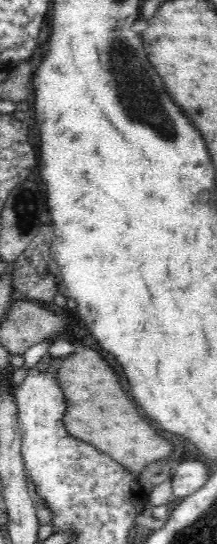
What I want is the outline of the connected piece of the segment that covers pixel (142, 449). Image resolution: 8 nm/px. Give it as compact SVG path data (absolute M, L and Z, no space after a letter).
M95 350L71 353L62 359L57 381L67 397L63 421L69 434L107 453L122 468L133 473L134 480L149 494L153 486L143 479L141 469L169 456L171 444L139 418L135 406L125 398L119 378L111 366Z

